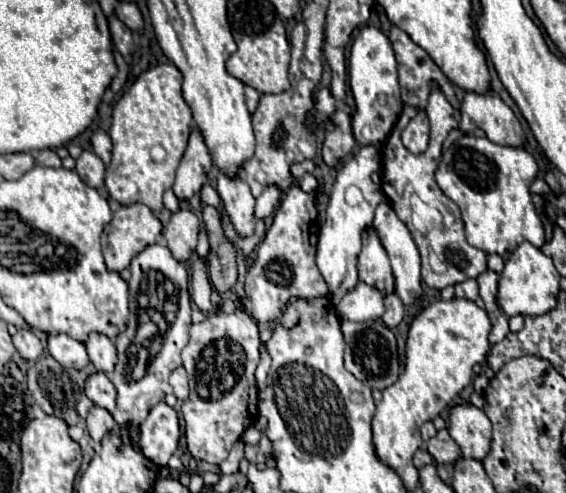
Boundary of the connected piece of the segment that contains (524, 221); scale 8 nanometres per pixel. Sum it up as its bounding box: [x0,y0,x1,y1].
[436,134,546,256]

